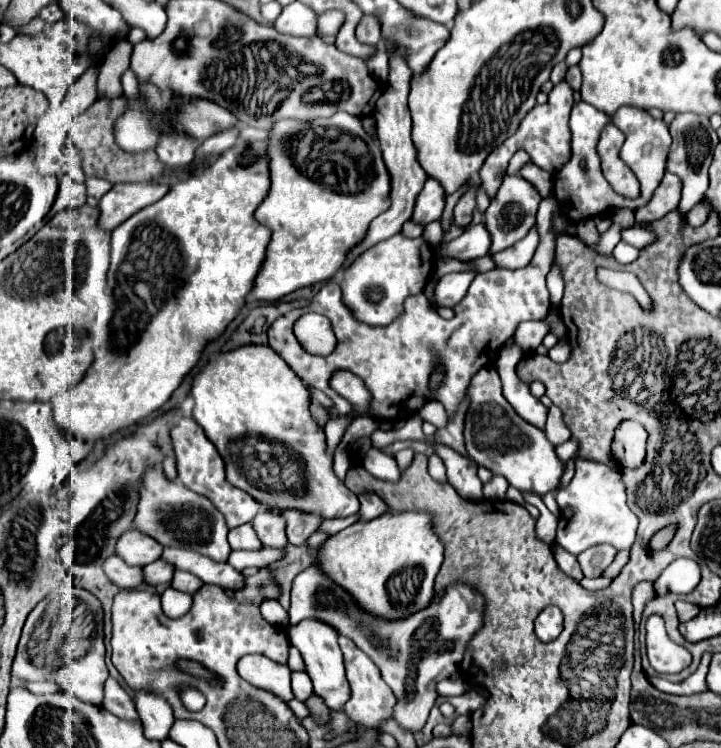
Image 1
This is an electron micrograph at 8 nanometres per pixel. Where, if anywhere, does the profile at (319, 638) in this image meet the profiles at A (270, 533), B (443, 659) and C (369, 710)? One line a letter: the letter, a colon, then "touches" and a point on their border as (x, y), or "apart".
A: apart
B: touches (318, 621)
C: touches (345, 672)

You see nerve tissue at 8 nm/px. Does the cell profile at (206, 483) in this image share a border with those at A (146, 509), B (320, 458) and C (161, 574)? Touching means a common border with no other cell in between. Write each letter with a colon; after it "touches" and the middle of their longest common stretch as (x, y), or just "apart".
A: touches (208, 499)
B: touches (224, 464)
C: apart

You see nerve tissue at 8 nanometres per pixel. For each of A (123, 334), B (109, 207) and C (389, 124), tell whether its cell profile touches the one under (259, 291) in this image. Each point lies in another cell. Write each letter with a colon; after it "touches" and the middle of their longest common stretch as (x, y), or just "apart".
A: touches (260, 222)
B: apart
C: touches (389, 198)

